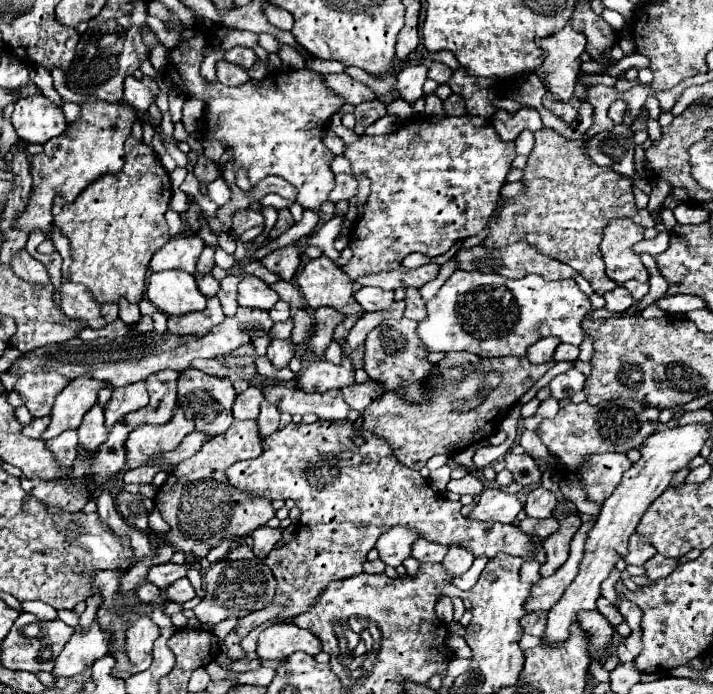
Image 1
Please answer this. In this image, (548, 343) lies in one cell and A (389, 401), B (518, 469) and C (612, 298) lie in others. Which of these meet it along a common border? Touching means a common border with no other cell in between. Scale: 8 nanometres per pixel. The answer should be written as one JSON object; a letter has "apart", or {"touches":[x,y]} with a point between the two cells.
{"A":{"touches":[538,363]},"B":"apart","C":"apart"}

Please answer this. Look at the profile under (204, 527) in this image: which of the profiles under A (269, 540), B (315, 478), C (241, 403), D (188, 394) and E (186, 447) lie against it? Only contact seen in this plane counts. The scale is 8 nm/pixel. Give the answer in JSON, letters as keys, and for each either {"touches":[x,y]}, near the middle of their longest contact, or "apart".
{"A":{"touches":[257,528]},"B":{"touches":[241,460]},"C":{"touches":[245,419]},"D":{"touches":[225,430]},"E":{"touches":[196,453]}}

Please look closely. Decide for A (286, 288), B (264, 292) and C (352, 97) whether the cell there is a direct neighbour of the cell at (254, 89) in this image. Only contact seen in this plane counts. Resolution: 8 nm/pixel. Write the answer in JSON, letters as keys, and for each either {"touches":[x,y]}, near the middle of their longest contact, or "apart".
{"A":"apart","B":"apart","C":{"touches":[333,90]}}

